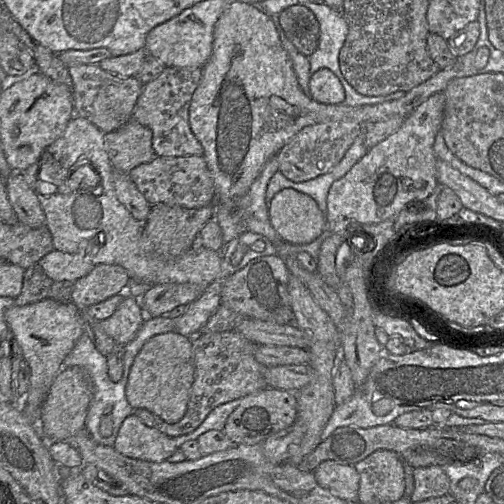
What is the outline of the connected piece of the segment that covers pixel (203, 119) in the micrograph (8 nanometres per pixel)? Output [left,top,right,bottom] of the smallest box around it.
[189,2,456,207]

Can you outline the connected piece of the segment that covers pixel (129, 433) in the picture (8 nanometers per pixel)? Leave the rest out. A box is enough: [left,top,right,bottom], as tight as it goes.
[113,413,179,462]

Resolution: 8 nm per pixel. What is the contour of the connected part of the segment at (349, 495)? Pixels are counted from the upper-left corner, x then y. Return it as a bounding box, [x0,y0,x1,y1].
[313,460,360,502]

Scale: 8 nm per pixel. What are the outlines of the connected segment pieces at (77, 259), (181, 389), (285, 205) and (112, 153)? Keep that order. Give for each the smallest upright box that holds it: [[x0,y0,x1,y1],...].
[[38,250,95,281],[126,331,195,423],[268,188,326,244],[104,119,157,173]]

